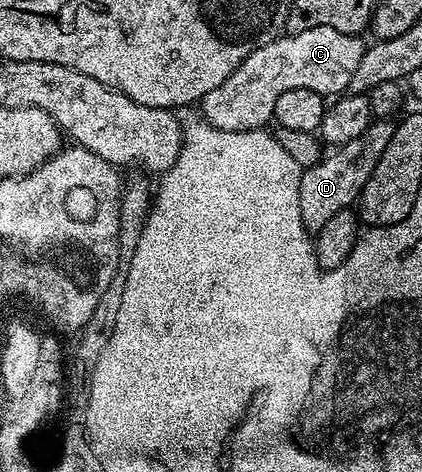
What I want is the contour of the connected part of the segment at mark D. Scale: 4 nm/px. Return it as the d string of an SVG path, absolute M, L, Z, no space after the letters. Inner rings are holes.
M391 120L372 121L361 136L332 149L317 164L304 169L299 185L299 203L301 220L308 232L320 230L325 220L331 219L337 212L352 209L358 203L359 193L365 188L373 168L377 168L377 160L381 160L381 152L385 152L395 128L396 123Z

